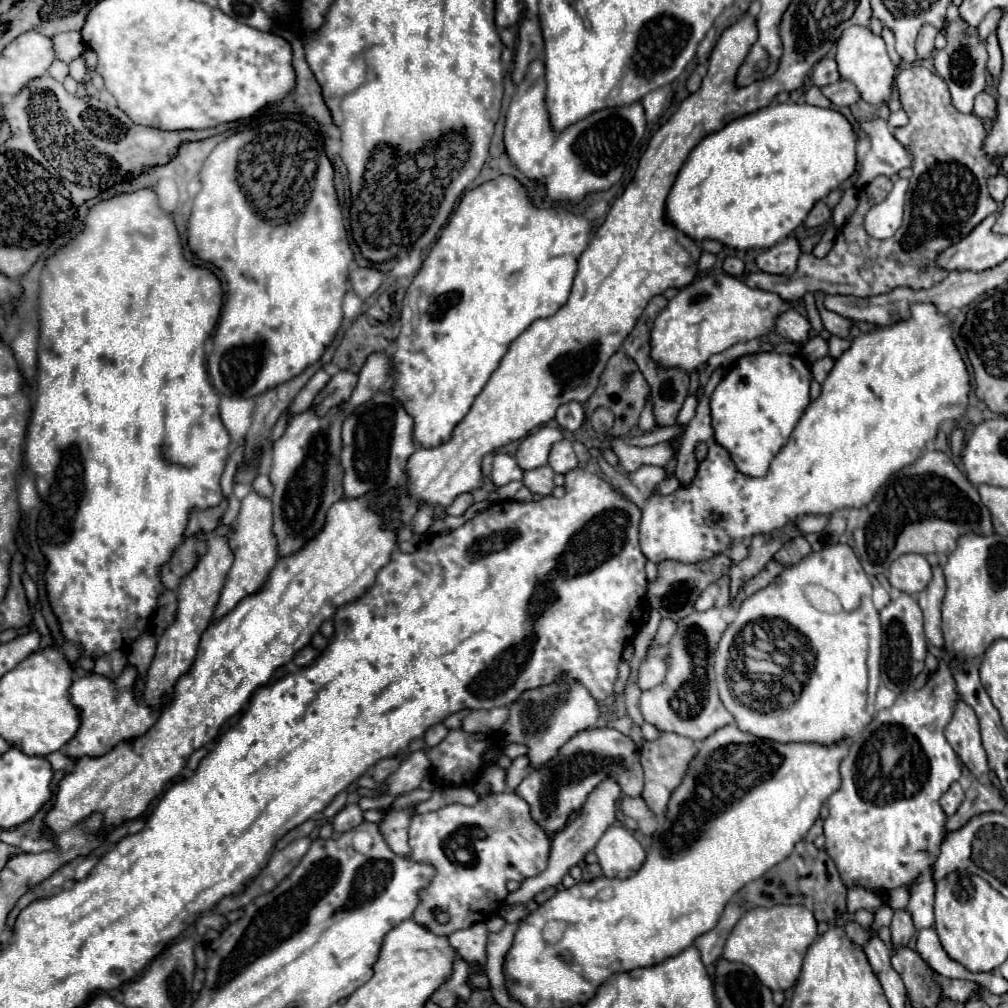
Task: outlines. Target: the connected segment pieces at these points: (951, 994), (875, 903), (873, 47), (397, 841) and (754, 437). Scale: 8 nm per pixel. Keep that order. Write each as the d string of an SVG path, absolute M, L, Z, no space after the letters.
M933 974L935 984L941 988L941 996L949 998L953 1002L967 1002L973 994L977 994L981 990L981 984L977 982L969 982L969 980L951 980L947 976L941 974Z
M853 884L853 886L849 886L851 890L849 890L849 898L847 898L847 910L849 912L857 912L859 908L865 908L865 910L869 910L869 912L875 912L881 904L883 904L883 900L877 896L877 894L873 894L873 892L867 892L865 888L861 888L859 884Z
M853 26L843 32L843 36L837 42L837 56L839 74L841 80L849 80L855 84L861 98L869 104L883 104L891 96L893 78L895 78L895 66L887 56L887 48L881 36L875 36L869 28Z
M411 808L409 810L389 810L385 820L379 824L379 830L385 838L385 842L391 846L391 850L399 856L409 856L409 844L407 844L407 828L411 822Z
M779 352L743 356L723 376L709 396L713 438L729 452L741 474L751 478L767 474L771 460L787 444L795 424L811 402L809 384L809 364L801 356Z

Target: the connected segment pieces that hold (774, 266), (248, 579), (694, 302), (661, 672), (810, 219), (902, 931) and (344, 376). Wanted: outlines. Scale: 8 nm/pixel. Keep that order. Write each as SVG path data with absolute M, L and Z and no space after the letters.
M789 236L787 240L775 244L773 248L769 250L763 250L759 256L757 256L757 266L759 270L763 272L769 272L769 274L793 274L795 268L797 268L797 258L799 258L801 250L799 250L799 242L795 236Z
M249 492L241 500L241 512L237 518L235 532L231 534L231 542L235 548L235 560L227 574L227 582L221 592L213 620L223 618L229 610L233 610L237 606L239 600L257 592L263 586L263 582L267 580L269 570L277 562L277 540L273 540L273 504L269 498L263 498L257 492Z
M729 274L695 278L657 314L653 328L649 330L649 356L659 368L681 368L683 372L693 372L713 354L725 352L737 342L761 338L771 332L775 318L789 308L791 304L781 300L777 294L749 288L745 282Z
M655 646L647 652L647 658L643 660L643 664L639 668L639 688L641 690L647 690L647 688L661 684L661 680L667 674L665 656L669 656L667 646Z
M819 200L819 202L813 206L813 210L809 212L809 216L807 216L807 226L811 226L811 228L821 226L821 224L825 224L829 218L831 218L831 208L825 204L825 200Z
M895 910L893 922L891 922L891 934L893 934L893 946L907 944L909 938L915 934L913 918L907 910Z
M347 370L337 372L313 402L313 406L317 408L317 414L323 416L331 406L337 406L337 404L349 400L355 384L357 384L357 374L347 372Z

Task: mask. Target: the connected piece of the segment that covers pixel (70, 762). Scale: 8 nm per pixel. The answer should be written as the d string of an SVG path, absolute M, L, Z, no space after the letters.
M53 752L53 754L49 754L49 756L45 756L49 762L51 762L51 766L53 766L53 770L61 770L61 768L75 768L75 764L77 764L77 758L71 758L71 756L67 756L65 752Z

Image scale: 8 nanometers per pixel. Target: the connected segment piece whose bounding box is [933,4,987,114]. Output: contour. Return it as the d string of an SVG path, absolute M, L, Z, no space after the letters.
M955 4L949 6L947 20L949 20L949 26L945 28L947 46L943 50L937 50L935 56L933 56L935 72L947 82L949 92L951 92L951 104L959 112L971 114L975 96L981 94L987 86L987 50L985 50L985 42L981 42L981 38L977 34L977 28L969 28L969 24L963 24Z

